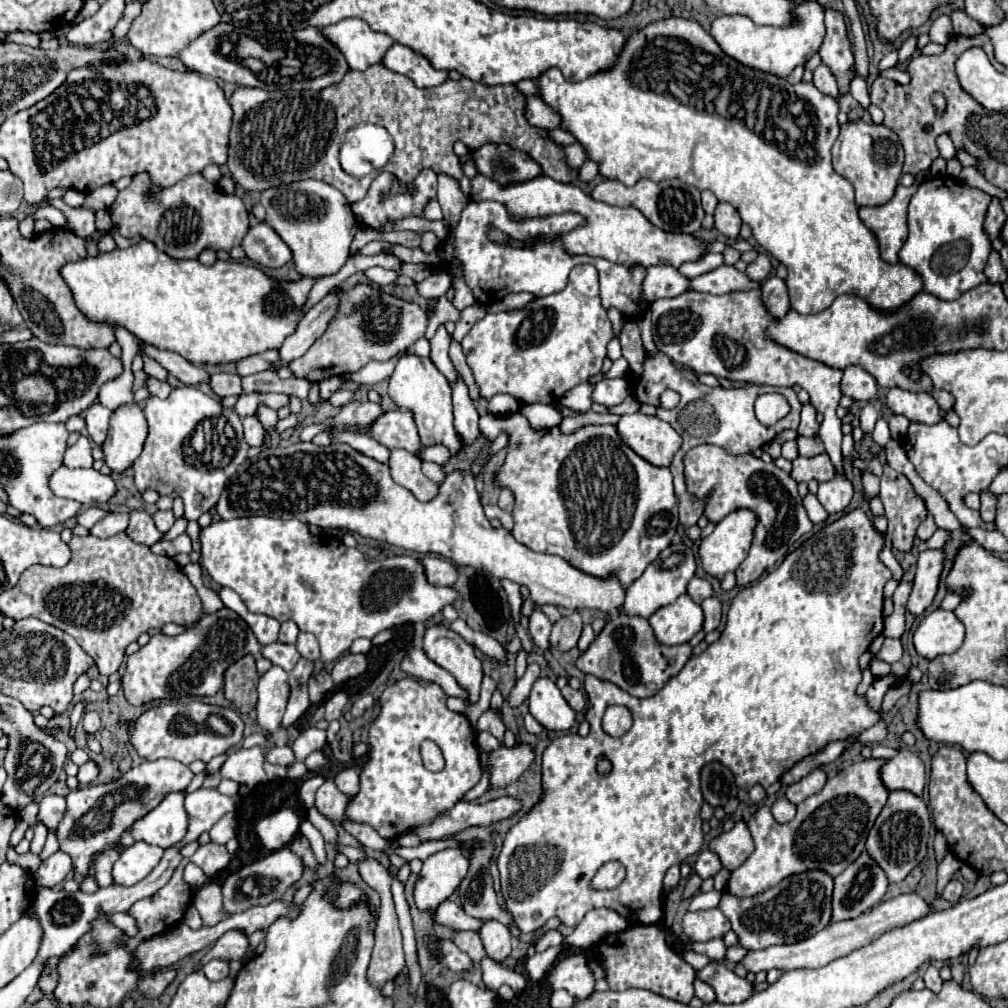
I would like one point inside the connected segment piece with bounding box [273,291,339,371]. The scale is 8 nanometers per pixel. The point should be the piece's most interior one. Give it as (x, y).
(309, 329)

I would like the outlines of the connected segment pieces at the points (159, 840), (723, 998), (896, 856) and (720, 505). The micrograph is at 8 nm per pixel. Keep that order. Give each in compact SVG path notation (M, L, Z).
M183 791L167 795L157 809L153 809L149 815L133 823L133 827L127 833L123 833L121 847L129 847L135 841L145 841L167 849L179 843L187 833L189 825L183 801L185 801Z
M711 961L695 975L697 979L713 987L719 1003L741 1003L753 995L751 983L747 979L737 977L733 969L729 969L727 965L721 965L721 961Z
M891 791L889 793L885 807L879 813L879 817L867 837L867 853L885 871L889 883L903 881L921 863L921 859L927 853L929 829L931 829L929 811L921 797L911 795L909 791Z
M699 445L687 451L687 455L683 457L683 465L687 491L695 499L705 501L703 515L707 519L723 519L737 509L749 509L755 513L757 525L749 555L735 571L739 587L747 587L749 583L757 581L767 569L777 563L779 557L783 559L791 551L801 535L805 535L813 527L797 493L797 483L775 463L763 463L759 457L753 457L749 453L731 455L727 451L715 451L715 445Z

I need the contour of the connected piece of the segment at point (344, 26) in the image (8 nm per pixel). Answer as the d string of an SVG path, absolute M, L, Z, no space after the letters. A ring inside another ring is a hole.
M341 19L321 31L325 39L331 39L331 43L343 51L349 67L357 71L381 63L383 55L393 45L389 35L373 31L363 19Z

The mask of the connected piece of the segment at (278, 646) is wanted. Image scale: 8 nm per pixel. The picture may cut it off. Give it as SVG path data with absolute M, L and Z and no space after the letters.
M271 643L271 645L265 645L261 649L263 657L267 657L273 665L279 665L283 667L285 671L291 671L297 661L299 661L299 651L293 647L293 645L287 645L287 643Z

